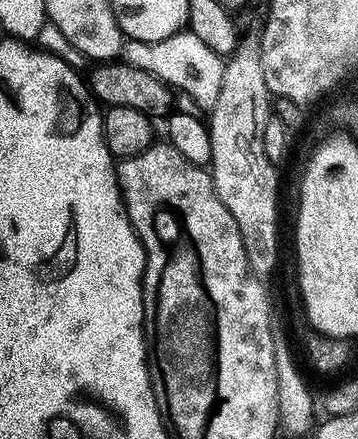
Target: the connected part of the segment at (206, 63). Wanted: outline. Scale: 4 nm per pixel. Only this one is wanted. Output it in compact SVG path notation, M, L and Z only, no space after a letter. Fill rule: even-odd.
M187 29L162 41L128 39L124 45L122 59L123 62L134 65L138 69L146 69L146 73L154 73L154 77L158 77L177 92L185 91L198 106L204 109L212 108L218 97L218 89L222 89L225 60L216 55L214 49L210 49L210 45L205 45Z

